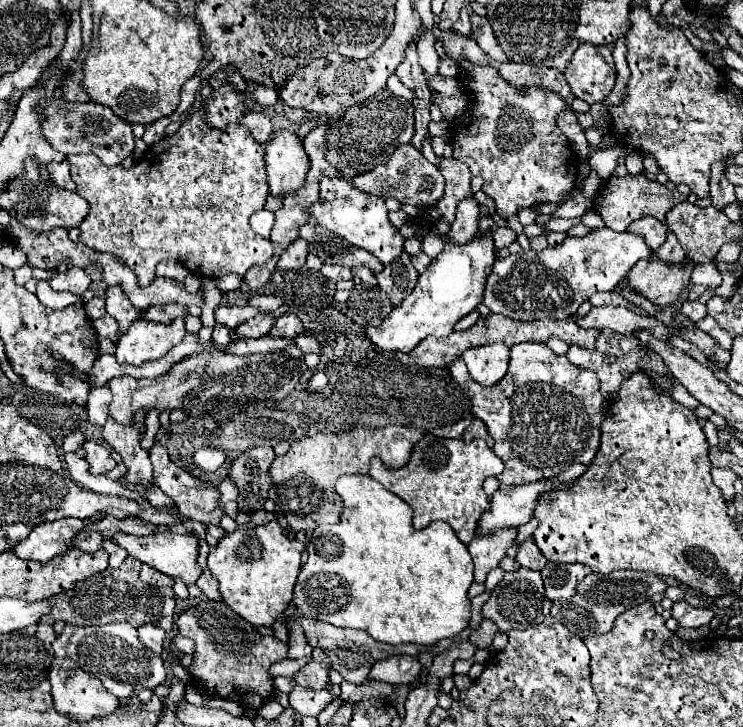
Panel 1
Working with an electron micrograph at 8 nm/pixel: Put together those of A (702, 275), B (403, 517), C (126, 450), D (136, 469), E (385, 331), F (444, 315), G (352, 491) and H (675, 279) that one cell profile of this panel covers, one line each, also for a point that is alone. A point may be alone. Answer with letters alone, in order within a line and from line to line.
A
B G
C D
E F
H

